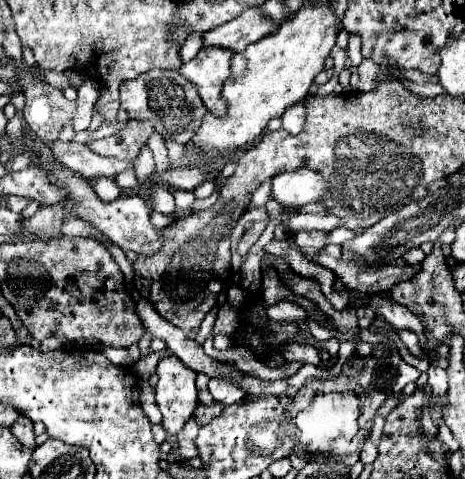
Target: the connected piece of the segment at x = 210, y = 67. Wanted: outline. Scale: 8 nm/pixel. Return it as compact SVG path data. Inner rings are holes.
M203 48L199 54L177 68L185 78L189 78L205 104L205 108L217 118L225 116L225 100L221 98L223 82L231 72L231 54L225 48Z

